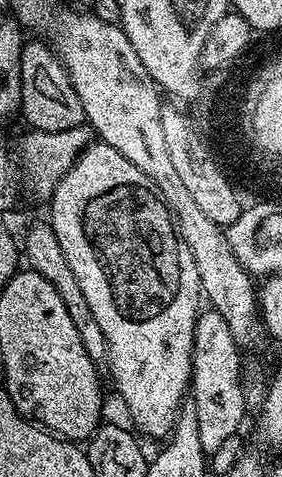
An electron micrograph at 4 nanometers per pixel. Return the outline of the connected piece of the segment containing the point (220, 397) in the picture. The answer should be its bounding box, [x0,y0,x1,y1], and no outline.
[190,309,246,456]

